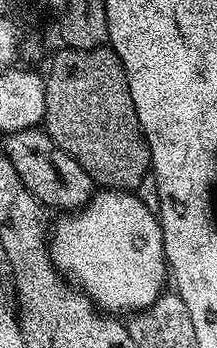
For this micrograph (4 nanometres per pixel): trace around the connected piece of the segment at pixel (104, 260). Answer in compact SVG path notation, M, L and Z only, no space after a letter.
M101 188L80 210L52 223L49 254L65 275L109 316L129 316L147 309L167 286L165 241L160 217L136 193Z

